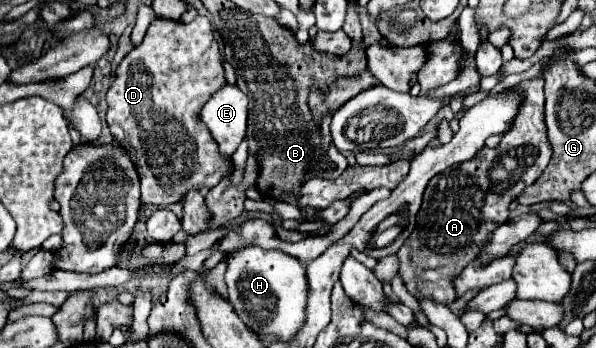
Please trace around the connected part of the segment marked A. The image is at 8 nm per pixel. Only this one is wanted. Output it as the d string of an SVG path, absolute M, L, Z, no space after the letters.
M541 77L517 83L513 93L519 93L523 99L501 145L497 149L483 147L473 159L437 173L423 193L417 225L397 251L399 277L415 297L429 297L441 305L451 305L457 299L451 279L473 261L483 245L487 245L493 229L507 221L509 203L543 173L551 159L543 115L545 97Z

